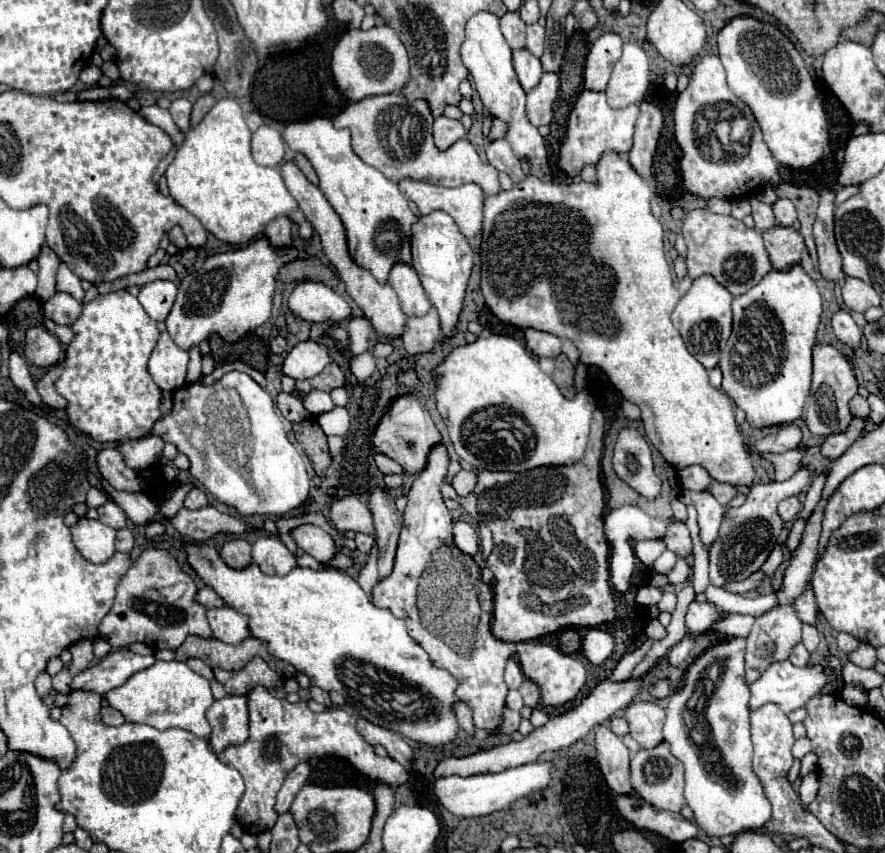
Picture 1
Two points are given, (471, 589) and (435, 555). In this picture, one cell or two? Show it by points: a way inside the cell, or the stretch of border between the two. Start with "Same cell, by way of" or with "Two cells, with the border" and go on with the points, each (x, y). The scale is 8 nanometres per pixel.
Same cell, by way of (462, 577)

